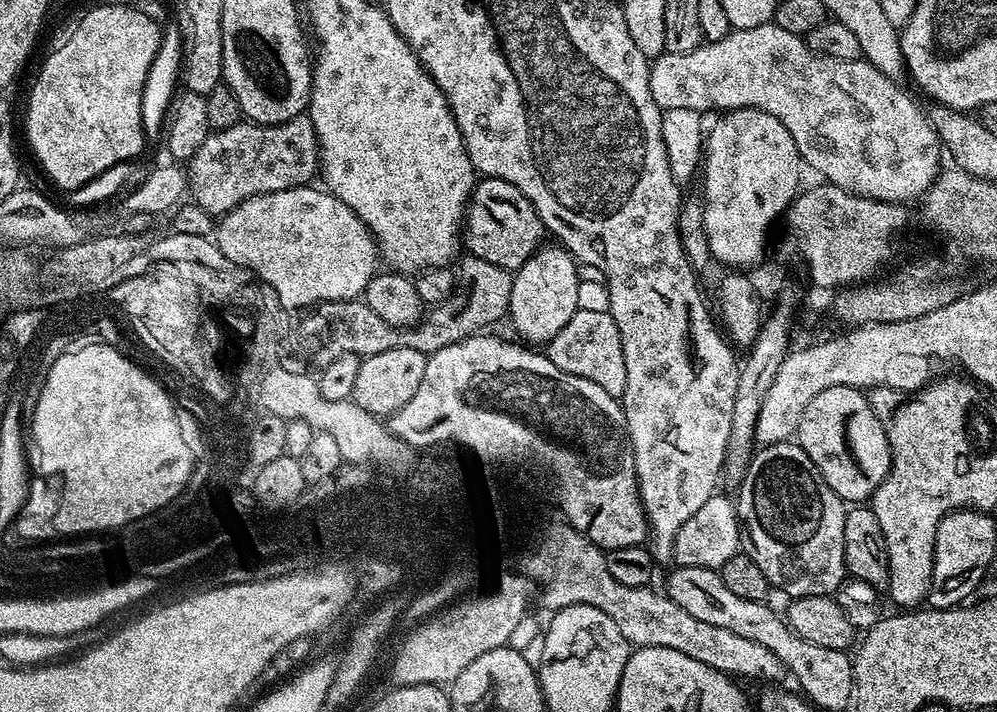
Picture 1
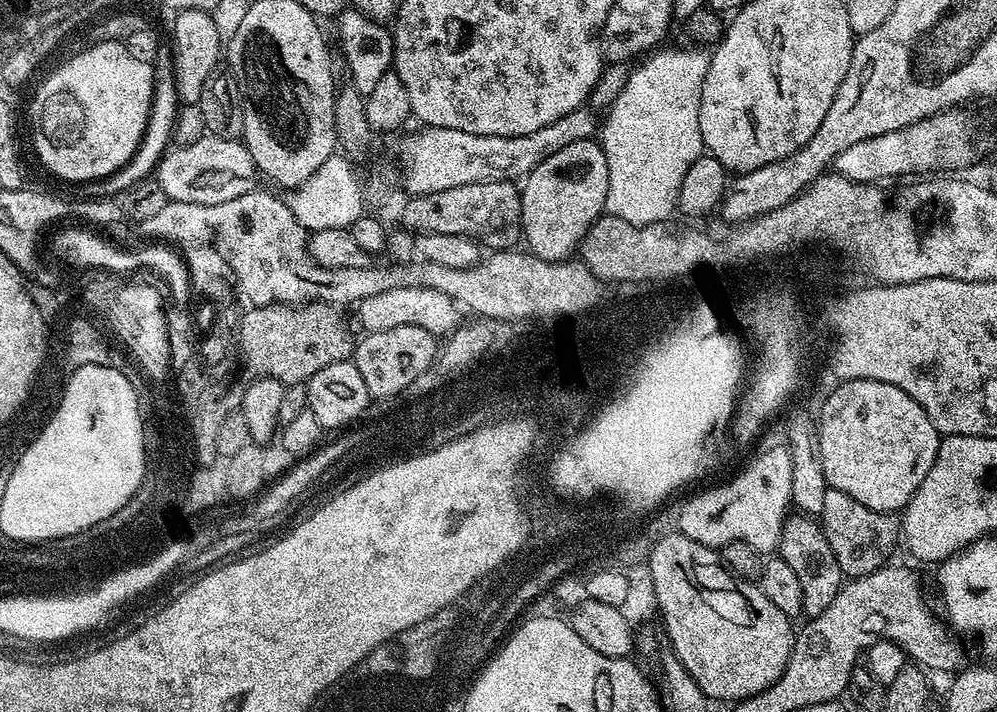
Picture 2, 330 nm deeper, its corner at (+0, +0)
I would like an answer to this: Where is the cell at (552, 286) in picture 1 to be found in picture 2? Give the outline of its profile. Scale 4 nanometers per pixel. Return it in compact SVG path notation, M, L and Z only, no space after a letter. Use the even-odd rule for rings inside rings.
M595 139L570 142L558 154L550 154L528 176L520 188L520 227L527 251L549 262L564 262L577 251L584 235L605 211L608 167L604 149Z

